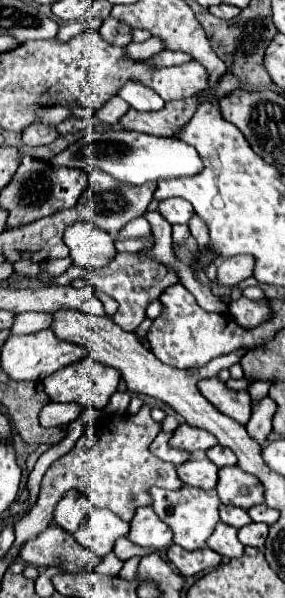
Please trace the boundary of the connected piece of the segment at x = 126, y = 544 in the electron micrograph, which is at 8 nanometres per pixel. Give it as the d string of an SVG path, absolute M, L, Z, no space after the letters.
M119 537L119 541L115 541L113 553L115 553L117 557L121 557L123 561L127 561L127 559L133 557L133 555L147 555L147 553L151 553L151 551L139 547L139 545L133 545L127 537Z

